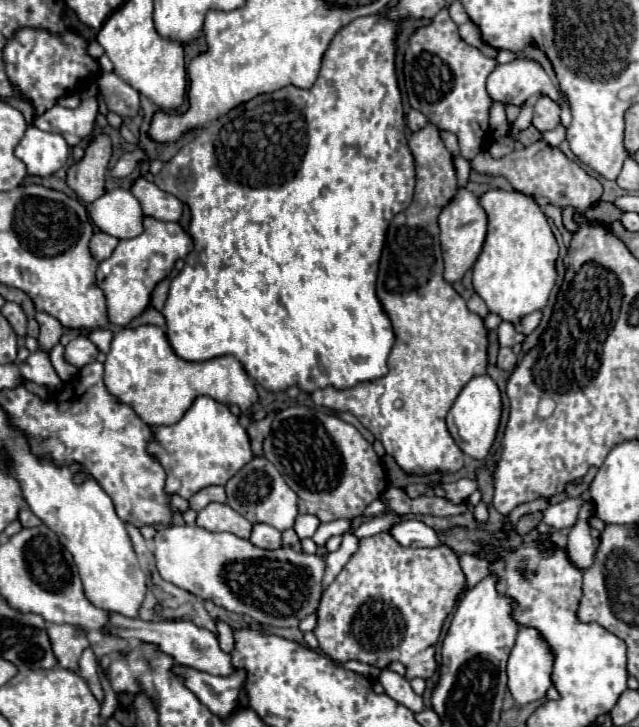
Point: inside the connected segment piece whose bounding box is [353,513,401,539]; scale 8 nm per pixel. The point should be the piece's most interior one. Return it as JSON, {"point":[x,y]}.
{"point":[380,523]}

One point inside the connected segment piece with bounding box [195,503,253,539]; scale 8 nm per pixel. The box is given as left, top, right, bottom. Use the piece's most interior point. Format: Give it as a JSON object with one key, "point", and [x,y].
{"point":[216,517]}

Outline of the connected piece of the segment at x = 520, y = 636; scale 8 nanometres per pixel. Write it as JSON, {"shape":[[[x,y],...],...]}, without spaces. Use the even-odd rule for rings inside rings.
{"shape":[[[523,627],[517,633],[517,643],[511,649],[511,657],[507,663],[507,675],[509,675],[509,691],[517,705],[527,705],[531,701],[543,699],[549,691],[551,683],[551,671],[553,671],[553,649],[545,639],[541,639],[541,633],[535,627]]]}

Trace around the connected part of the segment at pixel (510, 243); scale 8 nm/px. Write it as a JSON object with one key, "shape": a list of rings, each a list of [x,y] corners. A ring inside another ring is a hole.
{"shape":[[[493,189],[493,191],[487,191],[485,195],[481,195],[479,203],[487,211],[489,231],[487,231],[483,251],[473,265],[473,287],[475,287],[475,293],[485,301],[485,305],[489,307],[491,313],[497,313],[507,323],[517,323],[523,317],[527,317],[529,313],[539,311],[547,305],[549,293],[557,281],[555,261],[559,257],[559,245],[557,245],[557,239],[551,231],[547,217],[543,215],[539,205],[531,197],[527,197],[519,191]]]}

